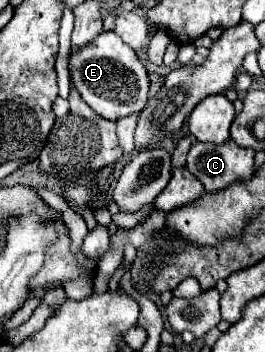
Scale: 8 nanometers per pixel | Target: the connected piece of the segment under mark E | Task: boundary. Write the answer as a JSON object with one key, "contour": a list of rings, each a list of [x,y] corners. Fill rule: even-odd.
{"contour":[[[103,29],[95,41],[87,43],[87,47],[69,53],[69,77],[71,83],[79,89],[81,99],[103,119],[117,121],[131,113],[143,111],[147,103],[149,91],[149,77],[139,61],[137,53],[127,47],[115,31]]]}

